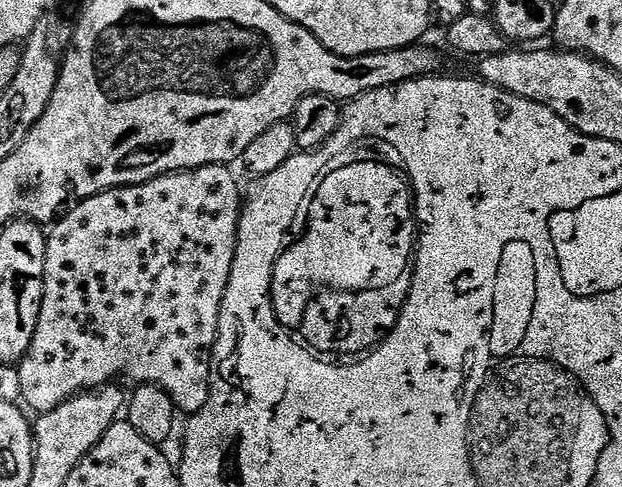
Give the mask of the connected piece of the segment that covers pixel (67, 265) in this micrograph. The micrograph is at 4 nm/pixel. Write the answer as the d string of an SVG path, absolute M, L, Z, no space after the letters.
M204 165L198 169L187 169L183 173L167 173L153 181L144 181L142 185L122 185L119 189L108 189L106 193L76 202L52 226L54 229L48 230L45 242L45 286L39 311L39 327L35 327L35 339L31 339L27 355L17 365L22 387L21 401L26 410L34 409L34 414L37 415L55 411L59 403L67 403L67 399L79 393L99 389L121 379L117 377L126 377L137 385L159 386L173 397L182 414L192 415L203 408L211 391L213 348L217 342L219 311L223 295L227 291L231 263L235 259L237 224L243 208L243 189L237 186L237 177L231 170L232 168L223 165Z

